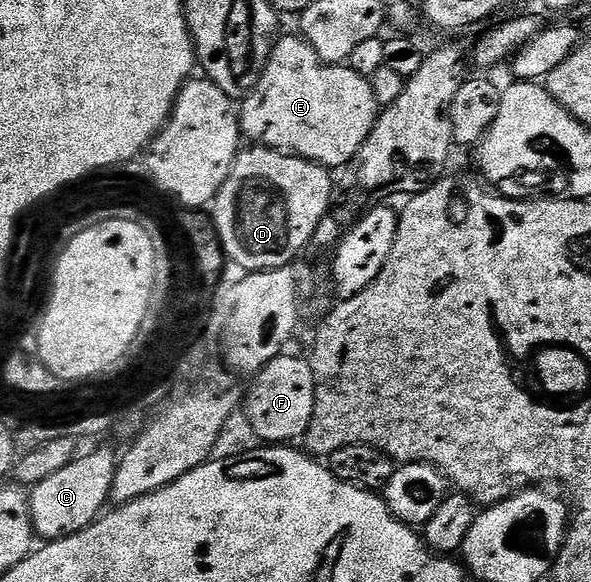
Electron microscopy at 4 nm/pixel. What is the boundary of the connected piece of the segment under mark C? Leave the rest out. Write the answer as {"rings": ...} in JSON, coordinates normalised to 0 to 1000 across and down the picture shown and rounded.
{"rings":[[[166,771],[149,782],[142,778],[108,806],[52,838],[51,887],[59,918],[69,928],[83,930],[122,921],[152,905],[171,887],[184,863],[198,790],[198,780],[193,782],[183,771]]]}

